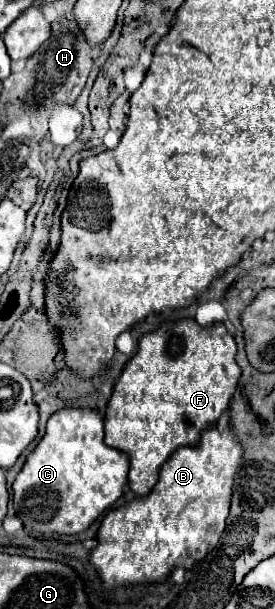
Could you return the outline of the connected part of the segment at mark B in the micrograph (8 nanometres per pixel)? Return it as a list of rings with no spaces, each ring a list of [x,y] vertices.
[[[228,424],[222,432],[210,426],[202,432],[198,444],[178,448],[162,466],[160,480],[148,496],[138,496],[132,502],[110,510],[98,530],[98,546],[90,552],[90,560],[96,566],[106,588],[136,584],[136,582],[162,582],[172,568],[192,568],[208,552],[212,552],[226,528],[226,518],[232,502],[232,486],[236,470],[242,464],[244,448],[236,438],[236,432]]]

